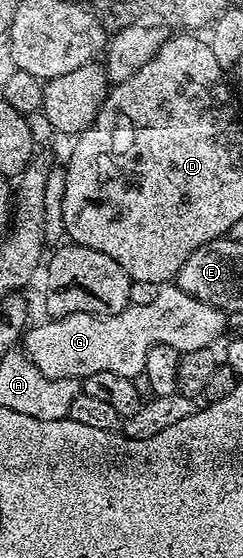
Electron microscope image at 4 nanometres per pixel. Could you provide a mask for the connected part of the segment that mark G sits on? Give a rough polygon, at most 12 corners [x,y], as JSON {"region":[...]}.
{"region":[[175,284],[117,314],[29,325],[46,377],[139,379],[146,352],[211,347],[223,311]]}

